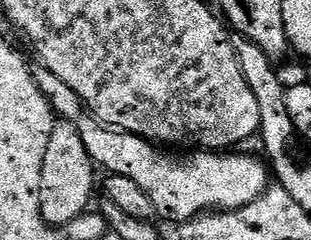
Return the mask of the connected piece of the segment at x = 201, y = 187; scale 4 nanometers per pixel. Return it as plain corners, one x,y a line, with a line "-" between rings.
38,65
33,70
35,84
49,101
49,107
62,122
75,124
79,137
87,147
94,167
105,169
106,175
127,176
127,180
139,184
151,204
155,204
157,218
166,218
174,224
182,224
206,212
230,211
243,208
255,201
271,185
271,170
260,158
252,158
241,152
170,152
122,130
113,130
98,122
85,108
84,102
55,72

